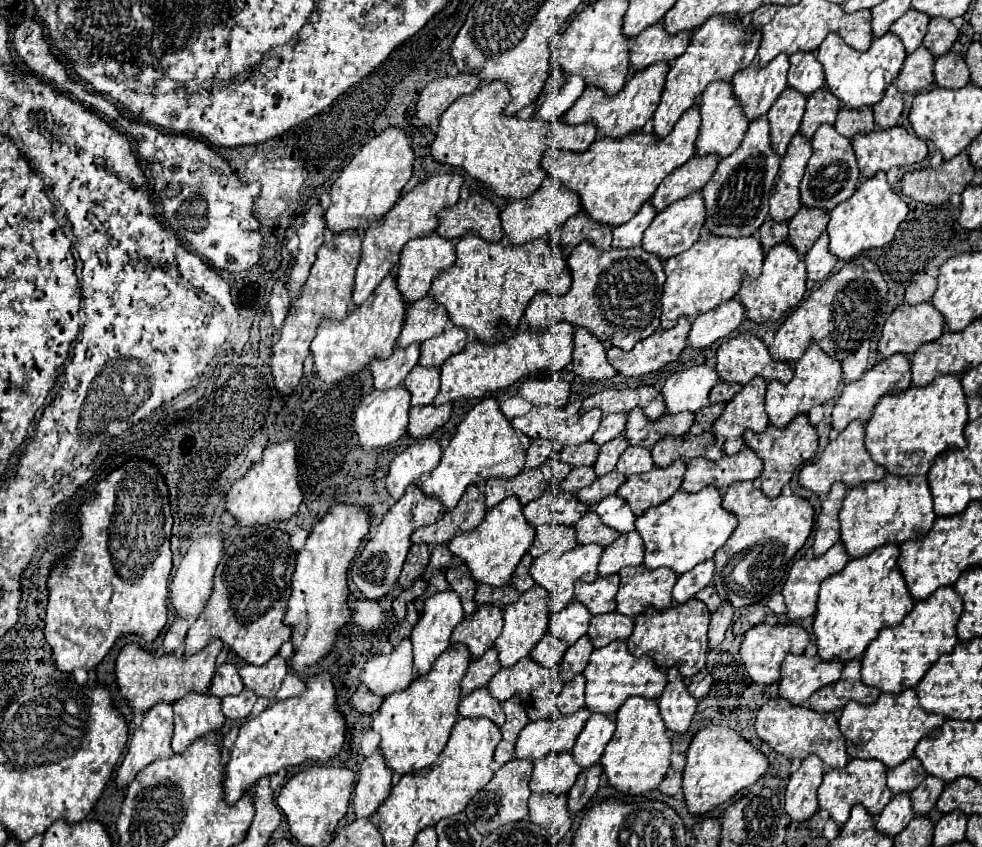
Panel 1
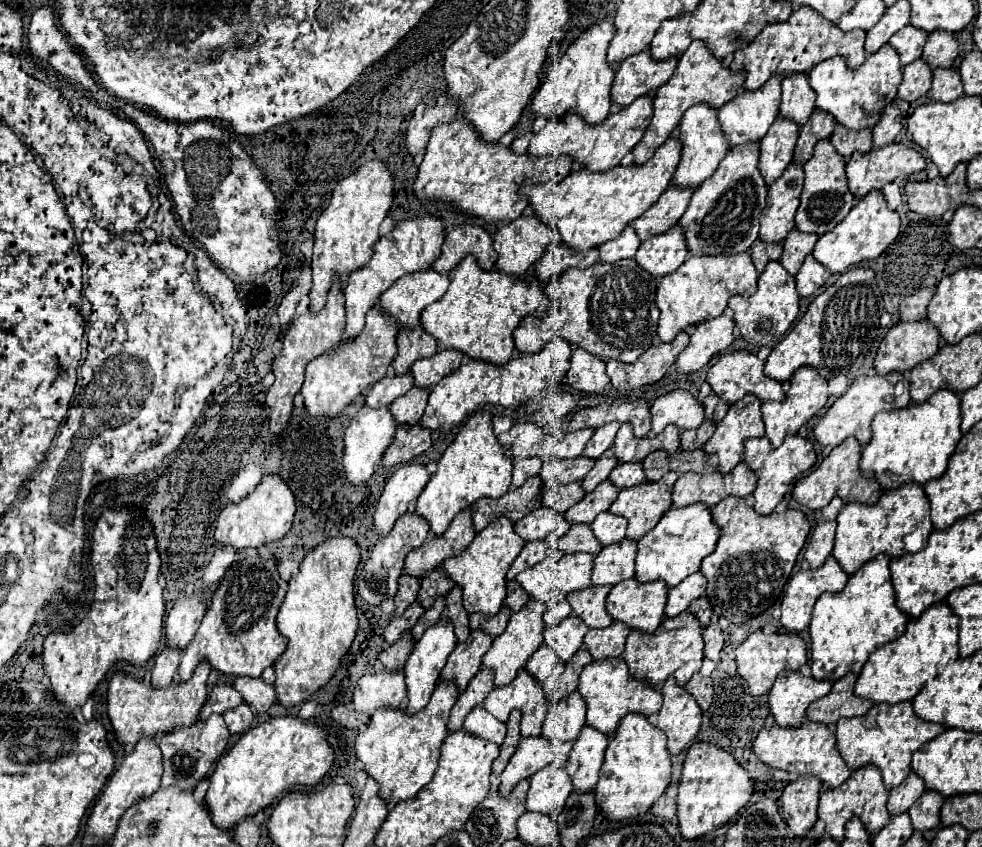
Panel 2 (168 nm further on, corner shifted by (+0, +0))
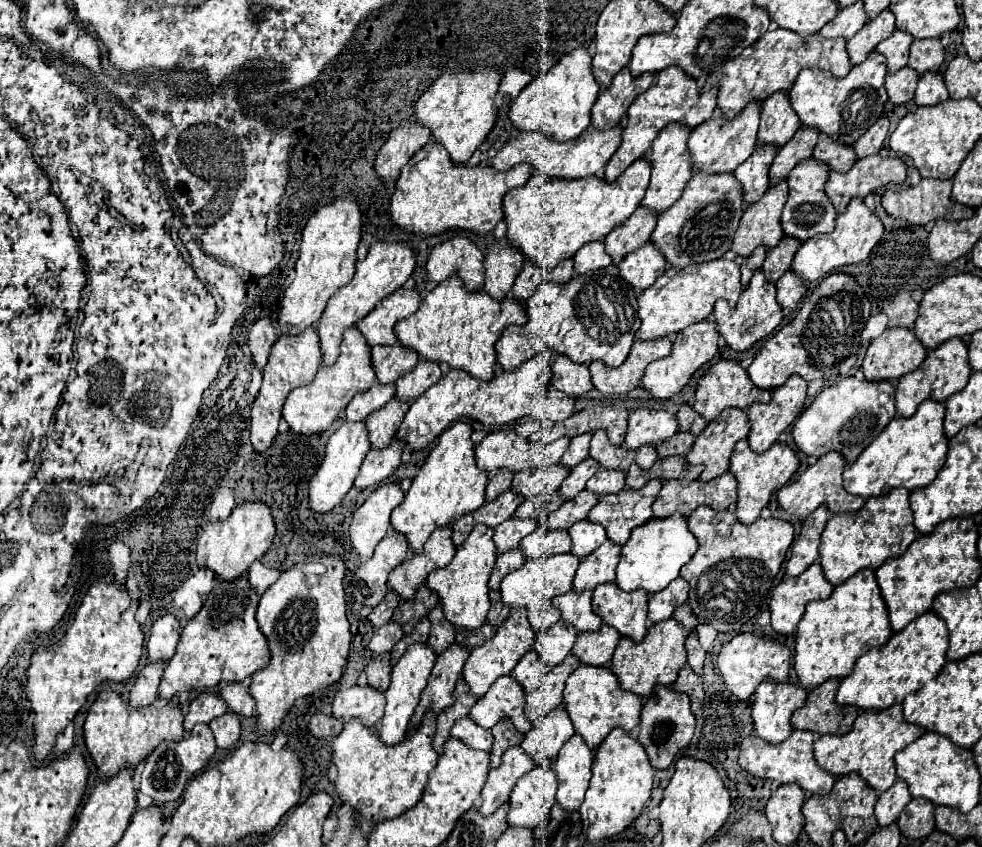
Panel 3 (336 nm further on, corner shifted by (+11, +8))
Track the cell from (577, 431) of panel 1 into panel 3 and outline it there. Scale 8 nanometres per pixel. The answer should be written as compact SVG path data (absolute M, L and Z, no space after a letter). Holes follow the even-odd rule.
M493 430L475 448L475 462L487 474L495 474L499 470L509 470L511 474L517 474L517 472L523 472L523 470L539 468L539 466L557 464L561 460L563 452L567 450L567 444L569 444L569 438L561 438L561 440L555 440L551 444L547 444L547 446L537 446L537 444L531 444L529 440L525 440L525 438L519 438L515 434L515 430Z

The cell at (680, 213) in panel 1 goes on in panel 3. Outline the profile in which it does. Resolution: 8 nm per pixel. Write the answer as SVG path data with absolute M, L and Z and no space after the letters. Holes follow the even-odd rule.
M651 242L627 254L619 264L621 276L639 292L643 288L651 288L657 276L661 276L665 270L667 270L667 262Z

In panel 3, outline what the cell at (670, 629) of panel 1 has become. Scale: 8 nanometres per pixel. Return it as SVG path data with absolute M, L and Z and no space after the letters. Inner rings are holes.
M669 618L661 624L653 624L641 644L637 644L629 638L619 640L613 660L611 660L611 672L617 676L619 686L623 690L641 696L643 700L653 698L655 688L671 686L677 680L679 670L685 666L687 652L685 652L683 644L685 644L685 630L677 620Z

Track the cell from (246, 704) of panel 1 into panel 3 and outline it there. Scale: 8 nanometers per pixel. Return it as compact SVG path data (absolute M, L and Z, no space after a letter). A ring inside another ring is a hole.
M233 712L219 716L209 726L213 730L213 736L215 736L215 742L219 748L231 748L241 738L241 722L239 722L237 714L233 714Z

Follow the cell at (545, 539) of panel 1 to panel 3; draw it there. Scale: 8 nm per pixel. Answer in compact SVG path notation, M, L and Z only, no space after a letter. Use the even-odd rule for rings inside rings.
M513 548L513 550L501 554L501 556L495 560L495 566L493 566L493 572L491 572L491 578L489 578L489 588L491 588L491 590L499 590L501 580L503 580L509 572L521 568L523 562L525 562L525 556L519 552L519 548Z

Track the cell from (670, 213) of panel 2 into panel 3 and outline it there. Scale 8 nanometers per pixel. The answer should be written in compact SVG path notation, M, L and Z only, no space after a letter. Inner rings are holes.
M637 208L633 216L629 216L619 228L615 228L609 236L605 236L605 252L613 258L617 266L629 252L641 248L649 242L649 236L657 224L657 214L647 208Z

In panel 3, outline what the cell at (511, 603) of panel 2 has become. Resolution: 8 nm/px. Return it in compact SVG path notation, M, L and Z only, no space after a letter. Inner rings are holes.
M491 592L491 610L489 610L489 624L491 626L495 626L495 628L499 628L505 620L507 620L507 616L509 616L509 608L501 602L501 594L499 592Z

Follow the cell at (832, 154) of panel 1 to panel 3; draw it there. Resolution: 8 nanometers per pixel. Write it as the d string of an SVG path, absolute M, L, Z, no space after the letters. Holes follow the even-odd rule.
M807 158L807 160L803 160L803 164L797 164L793 168L793 172L787 178L789 200L781 214L781 228L783 228L785 236L805 242L815 234L827 234L835 228L837 212L833 210L833 204L831 204L829 196L825 194L827 176L829 176L829 168L821 162L815 162L813 158Z

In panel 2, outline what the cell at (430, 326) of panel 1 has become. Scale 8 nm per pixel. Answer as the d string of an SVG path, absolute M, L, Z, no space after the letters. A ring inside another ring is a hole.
M416 326L412 332L398 332L398 354L392 362L396 374L404 374L418 358L432 356L438 350L438 342L434 336L428 336L424 328Z

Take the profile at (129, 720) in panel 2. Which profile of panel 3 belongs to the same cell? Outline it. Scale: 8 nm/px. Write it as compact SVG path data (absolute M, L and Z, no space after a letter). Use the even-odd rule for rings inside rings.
M101 692L95 704L87 712L85 720L85 746L89 750L91 760L97 766L99 780L109 780L123 768L145 762L149 752L157 748L157 744L165 740L181 740L183 738L183 714L179 706L165 704L157 710L157 706L147 708L131 708L123 702L123 698L115 692Z

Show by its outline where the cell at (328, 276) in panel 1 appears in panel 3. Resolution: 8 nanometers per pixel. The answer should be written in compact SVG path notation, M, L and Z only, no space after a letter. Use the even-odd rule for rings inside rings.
M313 326L307 328L305 332L301 332L299 336L279 336L277 338L277 342L271 348L269 362L263 370L261 390L259 390L259 394L253 402L253 408L251 408L251 444L257 454L265 452L271 446L273 438L277 436L281 408L283 408L287 394L299 386L311 384L319 366L321 366L321 348L319 348L317 330Z

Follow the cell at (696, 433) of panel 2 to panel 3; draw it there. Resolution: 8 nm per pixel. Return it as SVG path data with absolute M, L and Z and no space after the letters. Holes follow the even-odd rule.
M679 432L675 434L671 440L657 444L657 454L659 458L667 458L667 456L685 456L689 452L689 448L693 446L693 434L689 432Z

